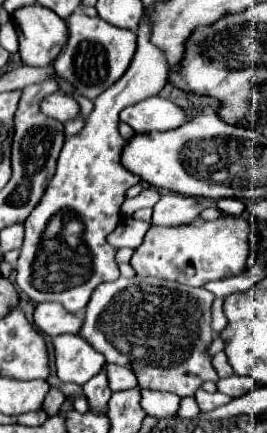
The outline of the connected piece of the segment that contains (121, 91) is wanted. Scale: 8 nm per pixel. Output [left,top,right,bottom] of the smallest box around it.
[16,21,170,313]

